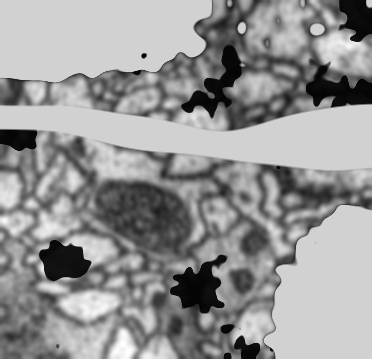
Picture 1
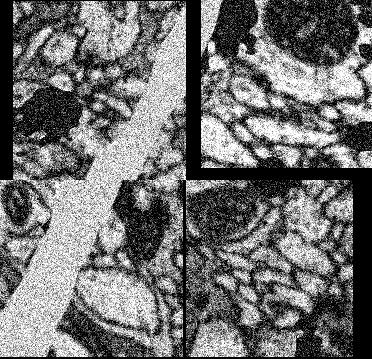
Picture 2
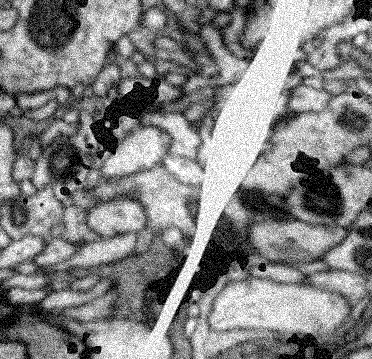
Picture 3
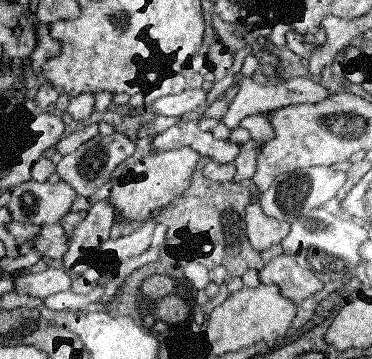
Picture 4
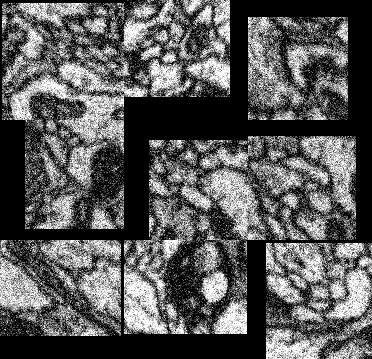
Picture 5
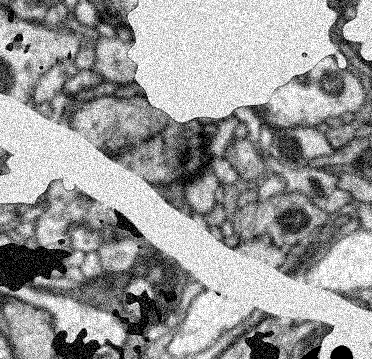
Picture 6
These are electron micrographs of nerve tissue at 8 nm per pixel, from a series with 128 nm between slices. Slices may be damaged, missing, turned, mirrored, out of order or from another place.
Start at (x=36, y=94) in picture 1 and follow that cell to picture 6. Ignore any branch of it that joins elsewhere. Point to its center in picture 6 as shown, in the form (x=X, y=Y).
(x=57, y=16)

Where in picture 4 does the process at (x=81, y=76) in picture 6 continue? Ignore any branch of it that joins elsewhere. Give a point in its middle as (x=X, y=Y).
(x=89, y=168)

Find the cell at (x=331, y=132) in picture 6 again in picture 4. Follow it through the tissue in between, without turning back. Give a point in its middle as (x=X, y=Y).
(x=358, y=171)

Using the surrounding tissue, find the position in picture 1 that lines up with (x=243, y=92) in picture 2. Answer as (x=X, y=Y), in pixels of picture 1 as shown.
(x=151, y=78)

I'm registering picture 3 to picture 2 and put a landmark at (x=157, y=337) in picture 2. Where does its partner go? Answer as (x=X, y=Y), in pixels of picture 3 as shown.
(x=219, y=326)

